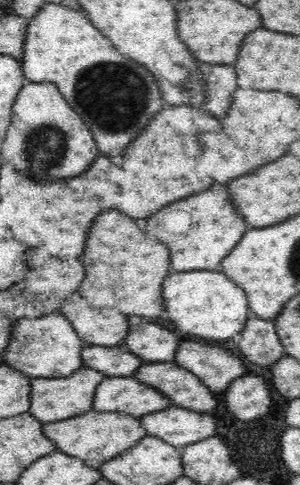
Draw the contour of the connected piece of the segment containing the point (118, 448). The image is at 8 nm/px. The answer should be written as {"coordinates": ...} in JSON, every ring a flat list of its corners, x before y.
{"coordinates":[[89,410,80,416,73,416,61,421,45,422,42,432,48,437,59,452,69,457,78,457,91,468,119,456,132,448,142,437,149,436,141,425,140,418,127,413]]}

